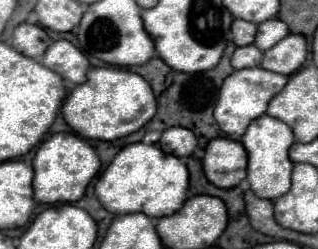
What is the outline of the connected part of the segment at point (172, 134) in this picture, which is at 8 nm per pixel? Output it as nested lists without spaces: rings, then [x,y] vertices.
[[[175,126],[175,128],[167,128],[159,140],[159,146],[163,148],[163,152],[185,158],[191,156],[195,146],[197,146],[197,138],[191,130]]]

